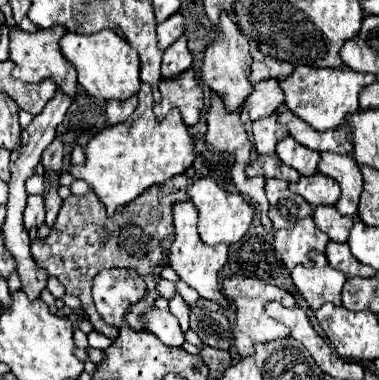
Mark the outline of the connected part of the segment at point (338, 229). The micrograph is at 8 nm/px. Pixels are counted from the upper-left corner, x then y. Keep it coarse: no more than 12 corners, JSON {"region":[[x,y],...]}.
{"region":[[319,206],[313,220],[333,242],[347,242],[353,218]]}

